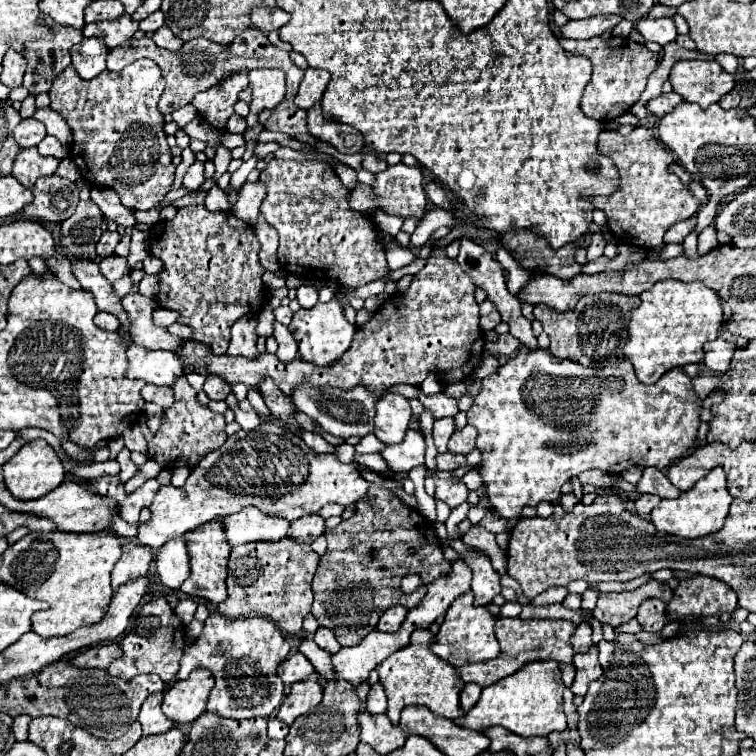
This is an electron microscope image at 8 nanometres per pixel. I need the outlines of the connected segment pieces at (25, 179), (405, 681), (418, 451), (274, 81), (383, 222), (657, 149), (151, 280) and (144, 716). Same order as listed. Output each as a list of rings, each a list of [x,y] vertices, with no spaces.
[[[28,147],[18,153],[18,157],[14,161],[12,177],[16,177],[24,187],[30,189],[38,177],[52,175],[56,171],[58,163],[60,161],[56,157],[44,157],[38,153],[36,147]]]
[[[420,627],[412,633],[410,643],[406,647],[398,649],[376,667],[380,673],[380,683],[388,697],[386,715],[390,717],[392,723],[400,721],[400,711],[408,705],[426,705],[434,715],[446,719],[456,719],[462,715],[458,701],[460,701],[460,691],[464,689],[464,681],[456,673],[456,667],[444,663],[444,659],[438,659],[438,655],[430,651],[432,639],[434,633],[430,629]]]
[[[408,429],[402,443],[386,445],[380,455],[386,459],[390,471],[408,473],[410,469],[424,465],[424,453],[426,453],[426,439],[422,431]]]
[[[256,69],[250,71],[252,103],[248,115],[248,127],[258,125],[258,113],[264,109],[274,109],[286,95],[286,75],[280,69]]]
[[[376,209],[374,211],[374,223],[380,227],[380,231],[384,231],[384,233],[394,237],[402,229],[404,219],[400,215],[390,215],[384,209]]]
[[[634,127],[630,135],[604,129],[598,137],[598,151],[614,161],[620,185],[618,191],[608,197],[590,197],[590,203],[606,213],[608,229],[618,243],[640,249],[658,249],[662,247],[662,235],[670,225],[698,213],[700,201],[674,173],[666,171],[674,161],[672,151],[660,145],[648,129]]]
[[[144,275],[144,279],[138,283],[140,295],[156,295],[160,289],[160,277],[158,275]]]
[[[152,693],[146,697],[146,701],[140,707],[138,713],[138,721],[142,725],[142,733],[144,735],[156,735],[156,733],[164,733],[168,731],[174,723],[162,713],[160,709],[162,705],[162,693]]]

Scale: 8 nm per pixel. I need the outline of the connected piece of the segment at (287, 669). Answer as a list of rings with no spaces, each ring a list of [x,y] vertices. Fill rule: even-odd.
[[[292,653],[288,659],[284,659],[278,667],[278,675],[286,685],[286,693],[290,691],[290,685],[296,681],[306,681],[316,675],[316,669],[302,653]]]

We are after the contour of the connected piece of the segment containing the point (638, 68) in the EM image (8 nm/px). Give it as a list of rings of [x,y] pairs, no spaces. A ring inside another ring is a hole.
[[[592,37],[588,41],[574,41],[574,39],[560,39],[562,47],[570,53],[588,57],[592,61],[592,79],[584,89],[582,95],[582,111],[584,115],[600,121],[600,123],[608,123],[618,119],[620,115],[628,113],[630,107],[640,99],[642,91],[646,89],[646,81],[648,75],[658,67],[658,55],[648,51],[646,45],[636,43],[632,39],[622,39],[622,37],[612,37],[608,41],[602,41],[600,37]]]

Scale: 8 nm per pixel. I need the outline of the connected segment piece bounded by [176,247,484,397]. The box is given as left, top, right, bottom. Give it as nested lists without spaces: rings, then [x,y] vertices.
[[[432,247],[426,265],[412,277],[408,291],[390,295],[372,319],[356,329],[352,347],[332,365],[320,367],[300,359],[282,363],[270,353],[256,359],[216,355],[210,347],[192,339],[186,339],[176,355],[184,365],[198,361],[206,363],[208,375],[218,375],[230,385],[260,385],[266,377],[272,377],[276,387],[288,397],[292,397],[296,385],[304,381],[312,387],[338,387],[342,391],[366,387],[374,395],[382,395],[398,383],[418,387],[430,373],[436,373],[440,383],[460,383],[470,379],[484,355],[484,339],[474,291],[474,283],[462,271],[458,261],[446,255],[446,247]]]

